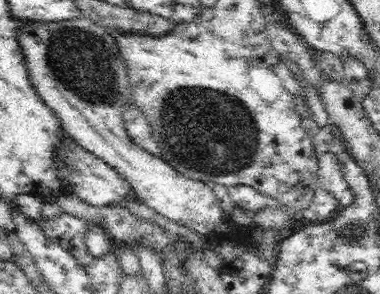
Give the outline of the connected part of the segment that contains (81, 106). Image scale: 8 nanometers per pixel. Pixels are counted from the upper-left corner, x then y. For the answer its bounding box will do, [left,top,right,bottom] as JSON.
[17,16,287,259]

